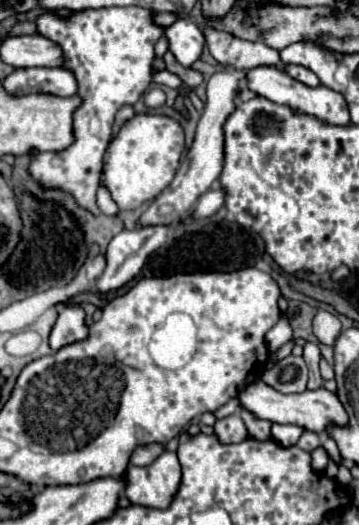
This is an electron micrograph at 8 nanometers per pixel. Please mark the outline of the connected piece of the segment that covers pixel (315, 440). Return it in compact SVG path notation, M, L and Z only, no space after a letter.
M304 432L302 436L300 436L300 440L298 440L298 448L300 450L306 450L306 452L312 452L312 450L316 450L318 446L320 446L322 442L320 442L320 436L318 434L314 434L314 432Z

